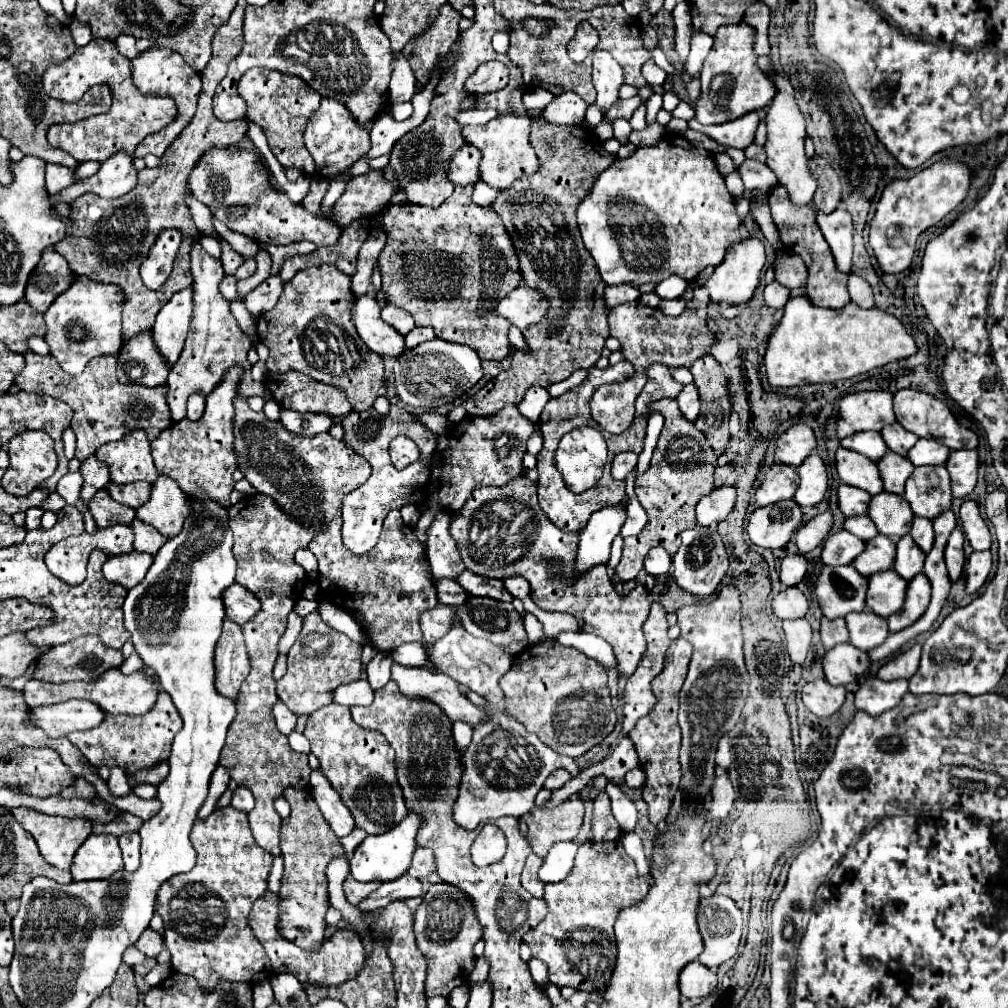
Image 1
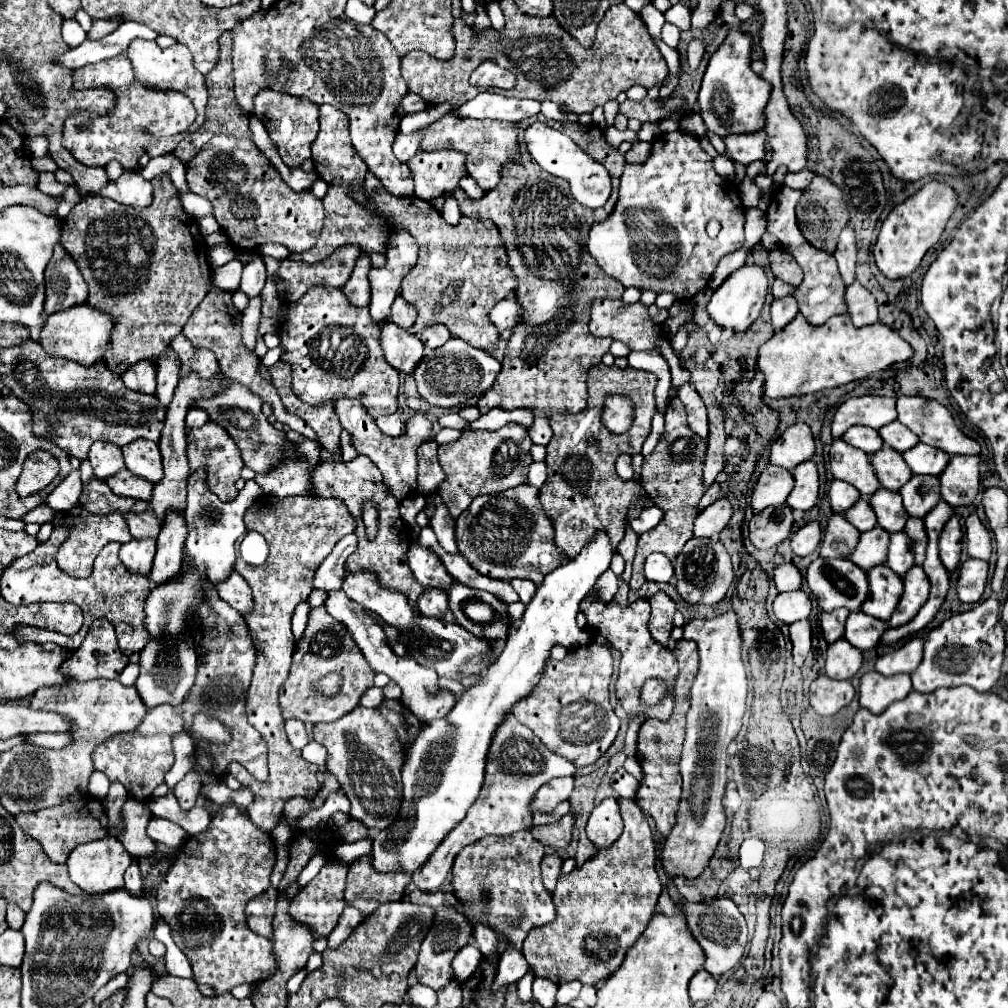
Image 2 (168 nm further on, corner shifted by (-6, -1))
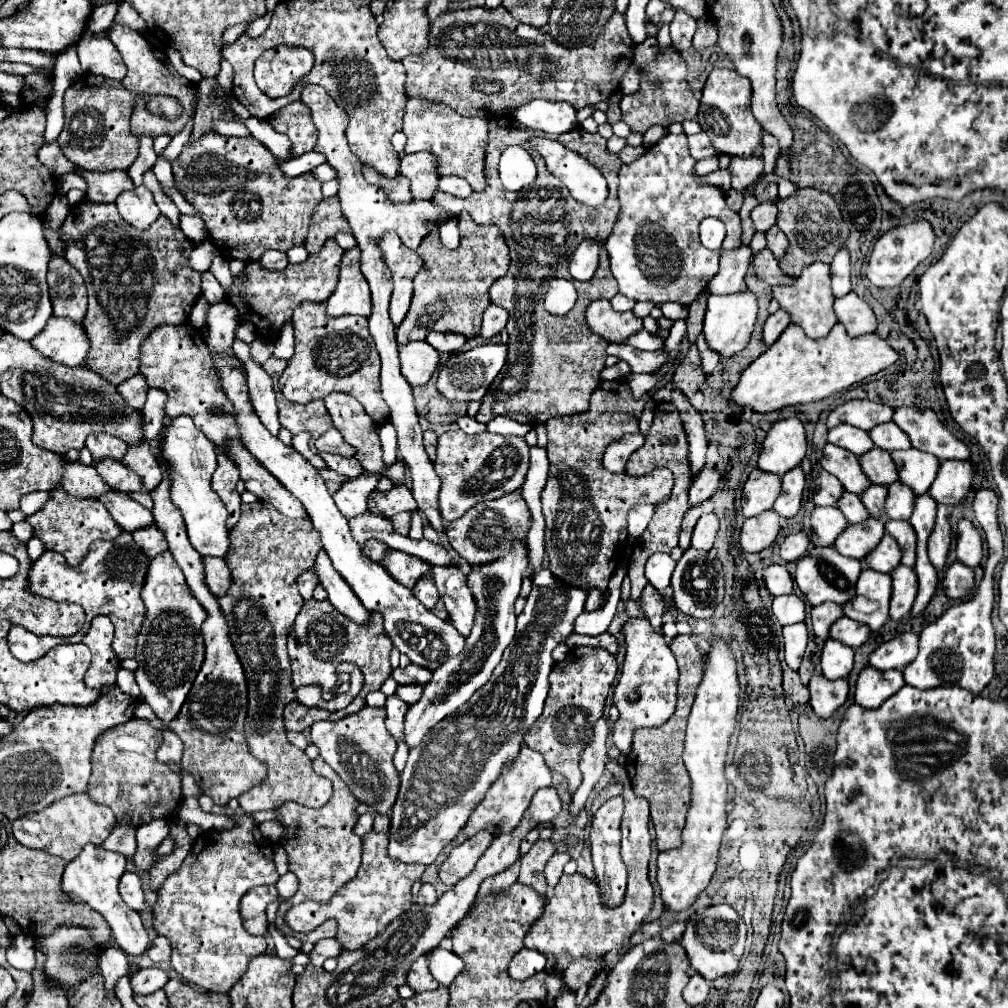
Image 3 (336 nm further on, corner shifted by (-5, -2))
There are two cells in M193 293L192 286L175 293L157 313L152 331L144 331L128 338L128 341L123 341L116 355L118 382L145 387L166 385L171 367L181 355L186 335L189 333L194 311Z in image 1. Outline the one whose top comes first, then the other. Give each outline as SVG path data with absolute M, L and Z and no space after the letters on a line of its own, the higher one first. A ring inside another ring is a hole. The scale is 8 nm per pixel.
M192 286L180 290L157 313L152 333L155 345L170 365L175 365L183 351L193 317Z
M144 331L123 341L116 359L116 376L122 384L166 385L172 367L155 345L152 331Z

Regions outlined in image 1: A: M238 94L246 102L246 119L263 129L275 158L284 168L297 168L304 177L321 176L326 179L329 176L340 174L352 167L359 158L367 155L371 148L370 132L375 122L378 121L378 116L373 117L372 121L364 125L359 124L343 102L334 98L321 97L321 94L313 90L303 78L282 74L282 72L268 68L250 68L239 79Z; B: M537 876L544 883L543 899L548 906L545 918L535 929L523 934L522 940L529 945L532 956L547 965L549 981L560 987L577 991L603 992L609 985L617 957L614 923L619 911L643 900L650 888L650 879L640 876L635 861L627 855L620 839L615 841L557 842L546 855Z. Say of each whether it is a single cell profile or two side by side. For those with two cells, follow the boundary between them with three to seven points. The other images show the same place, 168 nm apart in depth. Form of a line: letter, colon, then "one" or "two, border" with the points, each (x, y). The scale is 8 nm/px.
A: two, border (322, 97), (303, 133), (303, 142), (315, 164), (317, 175)
B: two, border (584, 843), (574, 855), (573, 864), (566, 875), (559, 881), (544, 884)

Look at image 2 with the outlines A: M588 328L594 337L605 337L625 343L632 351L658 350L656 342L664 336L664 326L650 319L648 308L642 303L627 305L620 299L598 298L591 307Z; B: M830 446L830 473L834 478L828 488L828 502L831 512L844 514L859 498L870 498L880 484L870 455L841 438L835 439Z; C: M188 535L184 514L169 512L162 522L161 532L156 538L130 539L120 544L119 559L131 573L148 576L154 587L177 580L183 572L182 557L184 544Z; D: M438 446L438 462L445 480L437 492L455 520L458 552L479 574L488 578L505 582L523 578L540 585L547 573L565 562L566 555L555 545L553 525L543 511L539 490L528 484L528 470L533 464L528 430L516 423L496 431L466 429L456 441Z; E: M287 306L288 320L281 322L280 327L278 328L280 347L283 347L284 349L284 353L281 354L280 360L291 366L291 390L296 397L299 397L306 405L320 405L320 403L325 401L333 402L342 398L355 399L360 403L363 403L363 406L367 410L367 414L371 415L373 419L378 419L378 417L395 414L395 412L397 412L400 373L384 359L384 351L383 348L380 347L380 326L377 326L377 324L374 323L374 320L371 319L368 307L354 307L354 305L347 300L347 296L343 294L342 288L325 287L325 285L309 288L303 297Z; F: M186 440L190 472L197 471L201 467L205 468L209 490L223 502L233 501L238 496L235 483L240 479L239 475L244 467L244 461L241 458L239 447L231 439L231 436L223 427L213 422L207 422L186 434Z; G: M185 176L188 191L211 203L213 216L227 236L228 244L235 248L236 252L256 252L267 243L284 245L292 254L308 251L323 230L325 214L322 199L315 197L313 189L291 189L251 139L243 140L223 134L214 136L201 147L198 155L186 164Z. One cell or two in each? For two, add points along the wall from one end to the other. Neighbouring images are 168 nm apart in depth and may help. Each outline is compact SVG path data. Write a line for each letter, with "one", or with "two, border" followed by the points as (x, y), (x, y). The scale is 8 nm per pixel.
A: one
B: two, border (833, 478), (848, 482), (862, 496)
C: two, border (156, 538), (155, 554), (152, 559), (149, 575)
D: two, border (527, 483), (524, 482), (493, 494), (478, 495), (455, 520)
E: one
F: one
G: one

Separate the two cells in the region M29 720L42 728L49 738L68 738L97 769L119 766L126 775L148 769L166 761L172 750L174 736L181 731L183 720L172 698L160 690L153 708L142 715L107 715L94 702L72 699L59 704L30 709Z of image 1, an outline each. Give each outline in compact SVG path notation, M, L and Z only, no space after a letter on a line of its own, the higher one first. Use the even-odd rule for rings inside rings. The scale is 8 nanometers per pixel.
M160 690L153 708L142 715L107 715L97 728L74 731L66 738L74 744L97 769L119 766L126 775L148 769L160 761L166 761L172 750L174 736L181 731L183 720L174 706L172 698Z
M81 699L40 706L29 712L30 722L53 739L67 737L74 731L97 728L106 717L107 713L100 706Z

